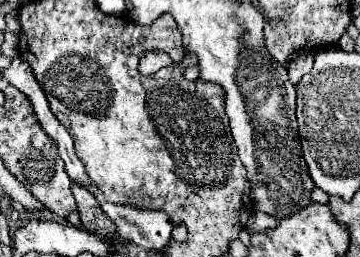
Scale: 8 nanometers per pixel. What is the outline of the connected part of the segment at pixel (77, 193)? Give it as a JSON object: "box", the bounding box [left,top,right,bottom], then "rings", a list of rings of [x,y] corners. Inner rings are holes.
{"box":[72,183,116,233],"rings":[[[72,183],[72,195],[76,199],[84,229],[104,229],[104,233],[106,231],[112,233],[112,229],[116,229],[116,225],[112,225],[112,221],[100,209],[100,203],[96,201],[96,197],[86,187]]]}

